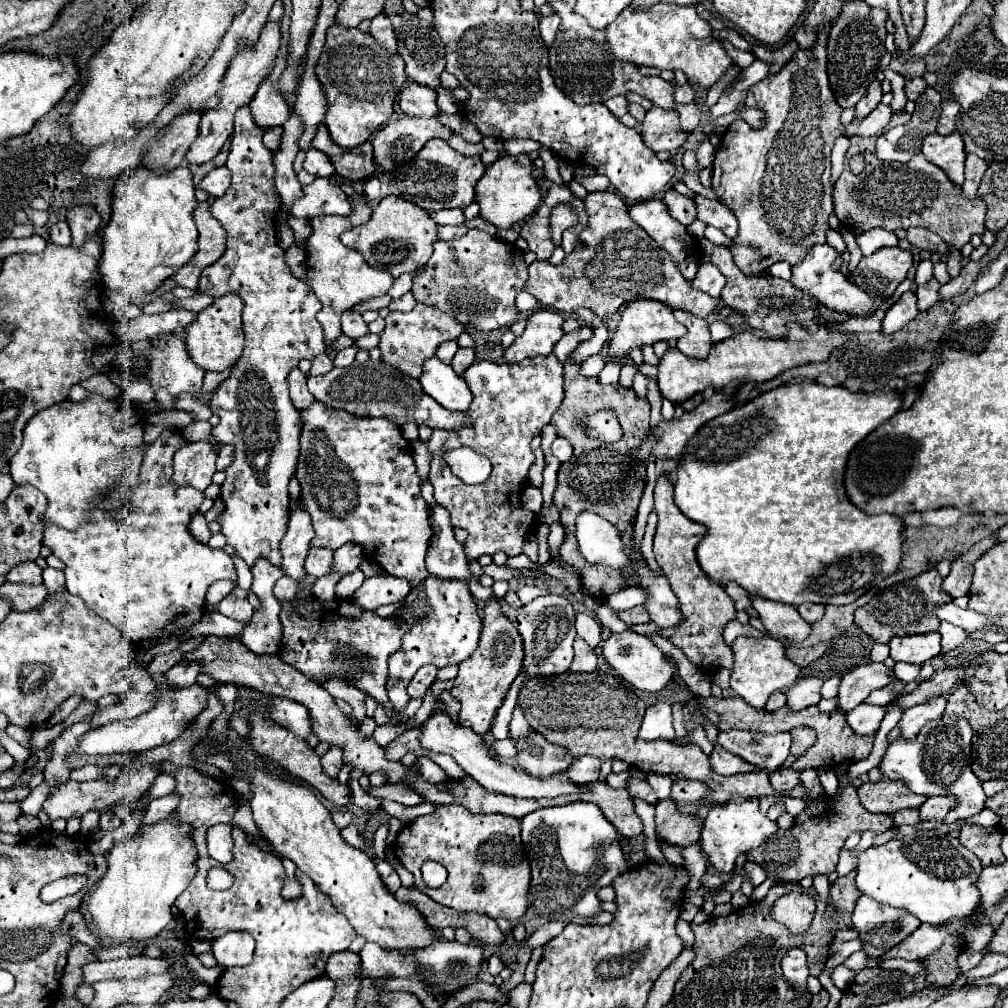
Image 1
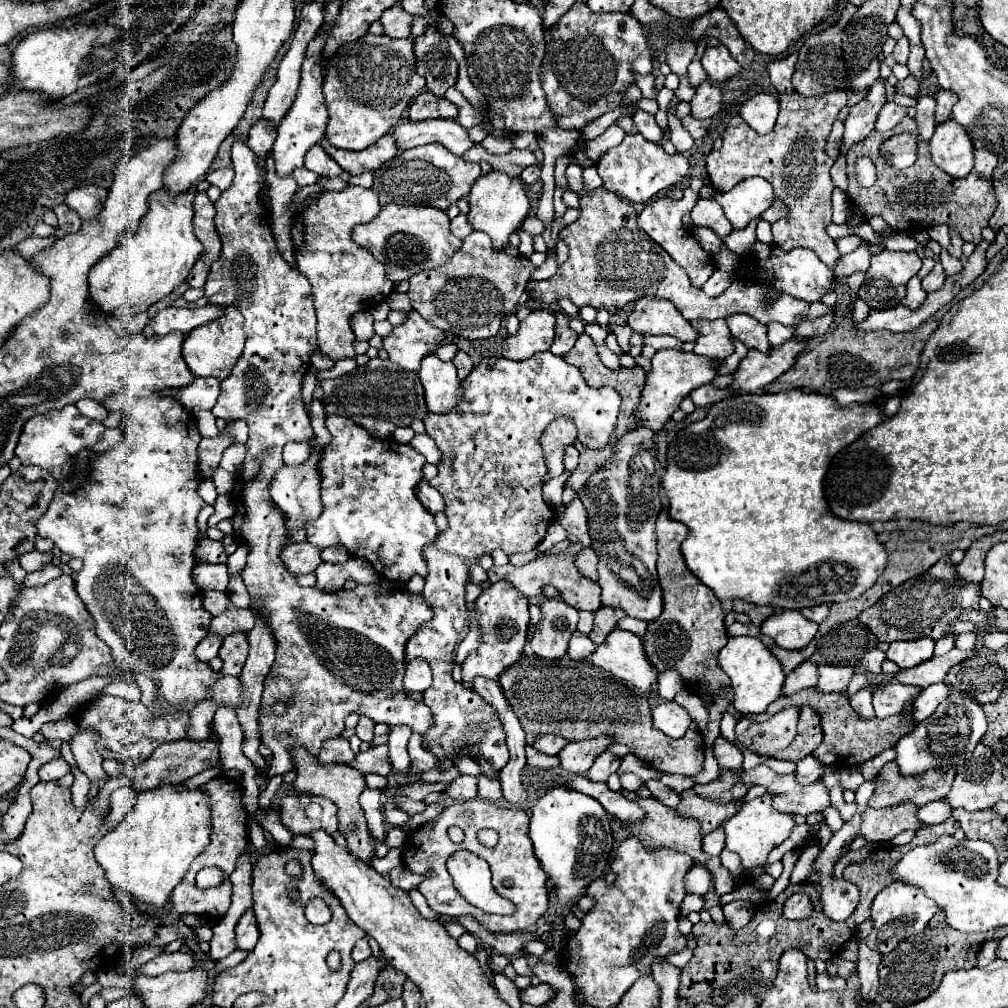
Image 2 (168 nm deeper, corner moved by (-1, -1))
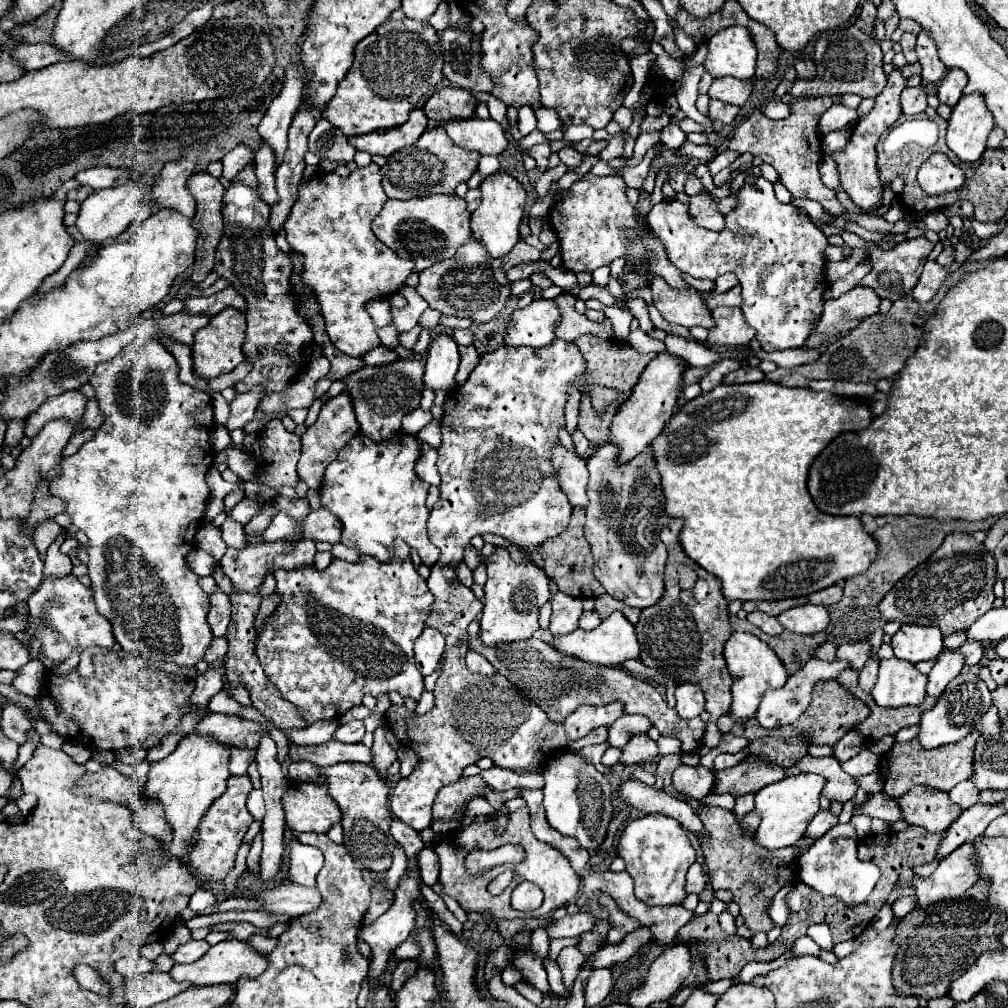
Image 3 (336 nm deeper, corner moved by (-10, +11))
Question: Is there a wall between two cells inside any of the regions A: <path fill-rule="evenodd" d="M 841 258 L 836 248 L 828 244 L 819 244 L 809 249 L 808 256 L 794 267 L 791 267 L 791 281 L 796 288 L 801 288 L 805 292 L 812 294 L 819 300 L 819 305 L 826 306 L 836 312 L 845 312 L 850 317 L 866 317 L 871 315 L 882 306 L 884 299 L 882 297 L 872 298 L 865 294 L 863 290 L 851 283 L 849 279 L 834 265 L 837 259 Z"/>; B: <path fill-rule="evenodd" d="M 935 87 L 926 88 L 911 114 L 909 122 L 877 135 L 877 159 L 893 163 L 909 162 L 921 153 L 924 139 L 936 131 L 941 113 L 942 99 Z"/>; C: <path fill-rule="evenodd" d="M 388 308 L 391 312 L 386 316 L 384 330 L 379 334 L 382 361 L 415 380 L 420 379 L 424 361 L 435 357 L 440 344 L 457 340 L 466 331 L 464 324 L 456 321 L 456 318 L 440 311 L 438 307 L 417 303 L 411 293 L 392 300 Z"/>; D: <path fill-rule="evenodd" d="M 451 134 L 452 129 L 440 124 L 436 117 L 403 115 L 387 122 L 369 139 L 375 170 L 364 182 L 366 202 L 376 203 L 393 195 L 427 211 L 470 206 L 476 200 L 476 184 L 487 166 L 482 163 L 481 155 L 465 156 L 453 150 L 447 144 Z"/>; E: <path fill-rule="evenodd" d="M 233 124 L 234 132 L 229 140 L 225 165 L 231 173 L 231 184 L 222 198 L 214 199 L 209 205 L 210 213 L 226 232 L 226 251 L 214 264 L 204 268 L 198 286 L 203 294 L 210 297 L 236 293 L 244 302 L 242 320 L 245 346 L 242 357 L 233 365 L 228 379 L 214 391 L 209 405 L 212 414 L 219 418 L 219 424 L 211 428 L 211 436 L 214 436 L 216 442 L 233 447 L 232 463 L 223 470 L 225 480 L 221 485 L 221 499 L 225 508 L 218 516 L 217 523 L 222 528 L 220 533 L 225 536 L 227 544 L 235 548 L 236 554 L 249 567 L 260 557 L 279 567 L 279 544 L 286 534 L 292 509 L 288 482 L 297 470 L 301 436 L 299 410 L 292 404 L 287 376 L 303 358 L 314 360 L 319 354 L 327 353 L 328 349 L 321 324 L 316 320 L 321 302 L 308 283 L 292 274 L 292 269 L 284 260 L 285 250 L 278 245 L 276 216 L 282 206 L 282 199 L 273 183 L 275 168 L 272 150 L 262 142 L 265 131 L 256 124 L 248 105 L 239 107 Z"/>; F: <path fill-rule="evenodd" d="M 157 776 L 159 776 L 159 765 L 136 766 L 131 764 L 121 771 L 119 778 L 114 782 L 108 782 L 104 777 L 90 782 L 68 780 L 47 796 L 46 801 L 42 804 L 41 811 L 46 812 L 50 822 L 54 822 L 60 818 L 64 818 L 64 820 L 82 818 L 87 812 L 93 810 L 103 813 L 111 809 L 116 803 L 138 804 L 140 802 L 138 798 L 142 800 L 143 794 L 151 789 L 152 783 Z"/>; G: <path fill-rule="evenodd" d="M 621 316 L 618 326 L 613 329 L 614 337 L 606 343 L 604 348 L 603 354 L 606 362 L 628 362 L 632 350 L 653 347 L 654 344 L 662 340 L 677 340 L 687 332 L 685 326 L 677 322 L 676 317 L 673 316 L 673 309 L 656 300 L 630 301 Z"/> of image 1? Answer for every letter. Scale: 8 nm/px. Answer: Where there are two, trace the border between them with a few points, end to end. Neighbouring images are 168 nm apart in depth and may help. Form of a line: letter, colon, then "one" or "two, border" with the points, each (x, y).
A: one
B: one
C: two, border (417, 303), (407, 311), (391, 311)
D: two, border (447, 140), (440, 137), (432, 137), (412, 159), (391, 171), (371, 177)
E: one
F: one
G: one

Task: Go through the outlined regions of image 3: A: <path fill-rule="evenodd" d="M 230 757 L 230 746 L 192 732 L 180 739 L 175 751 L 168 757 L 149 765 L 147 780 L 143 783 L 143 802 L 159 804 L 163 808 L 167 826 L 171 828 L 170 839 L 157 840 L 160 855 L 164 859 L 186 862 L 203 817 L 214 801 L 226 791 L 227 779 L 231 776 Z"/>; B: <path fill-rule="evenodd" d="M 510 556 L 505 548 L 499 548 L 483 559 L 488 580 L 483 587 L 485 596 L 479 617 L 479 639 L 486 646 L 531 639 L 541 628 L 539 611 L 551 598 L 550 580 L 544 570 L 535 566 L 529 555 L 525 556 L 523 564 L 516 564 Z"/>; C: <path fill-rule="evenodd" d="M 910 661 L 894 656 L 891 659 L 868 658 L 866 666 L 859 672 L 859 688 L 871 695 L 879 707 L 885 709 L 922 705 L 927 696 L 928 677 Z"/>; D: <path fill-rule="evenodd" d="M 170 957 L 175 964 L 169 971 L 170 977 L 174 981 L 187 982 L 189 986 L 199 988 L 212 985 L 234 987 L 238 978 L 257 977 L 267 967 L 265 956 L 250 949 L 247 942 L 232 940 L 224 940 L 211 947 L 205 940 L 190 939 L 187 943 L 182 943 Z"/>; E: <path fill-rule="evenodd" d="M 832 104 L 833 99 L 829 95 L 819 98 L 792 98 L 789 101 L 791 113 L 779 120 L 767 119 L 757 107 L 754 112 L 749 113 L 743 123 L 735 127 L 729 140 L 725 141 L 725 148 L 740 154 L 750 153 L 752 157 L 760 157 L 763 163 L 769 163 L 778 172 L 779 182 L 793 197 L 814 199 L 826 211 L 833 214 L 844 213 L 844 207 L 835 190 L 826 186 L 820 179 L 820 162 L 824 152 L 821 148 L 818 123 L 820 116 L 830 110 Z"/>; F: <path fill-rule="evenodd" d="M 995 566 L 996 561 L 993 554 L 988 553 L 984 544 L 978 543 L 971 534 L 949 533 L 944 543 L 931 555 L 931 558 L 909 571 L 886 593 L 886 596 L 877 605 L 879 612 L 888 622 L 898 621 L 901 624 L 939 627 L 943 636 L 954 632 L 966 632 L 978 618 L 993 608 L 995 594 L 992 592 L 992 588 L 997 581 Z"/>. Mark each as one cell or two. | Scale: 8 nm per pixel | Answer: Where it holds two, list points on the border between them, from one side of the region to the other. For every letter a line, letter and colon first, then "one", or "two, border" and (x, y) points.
A: one
B: one
C: two, border (879, 660), (877, 677), (871, 694)
D: two, border (210, 946), (196, 960), (175, 964)
E: one
F: one

